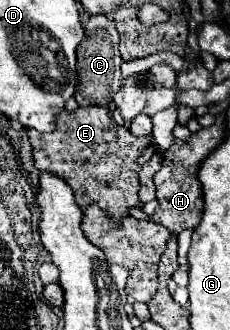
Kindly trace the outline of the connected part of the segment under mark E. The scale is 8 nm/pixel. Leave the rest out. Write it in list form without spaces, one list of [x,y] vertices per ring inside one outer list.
[[[90,105],[90,107],[80,107],[74,113],[68,113],[64,109],[64,113],[58,115],[58,129],[54,133],[38,133],[28,129],[28,137],[34,147],[36,169],[54,173],[56,177],[64,179],[74,189],[74,199],[80,209],[98,205],[116,225],[122,225],[122,217],[130,215],[130,209],[144,209],[144,203],[138,197],[136,167],[146,163],[156,153],[158,147],[152,135],[134,135],[128,127],[118,125],[112,117],[110,107]]]

